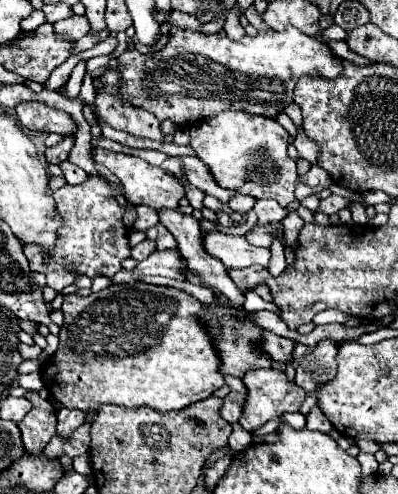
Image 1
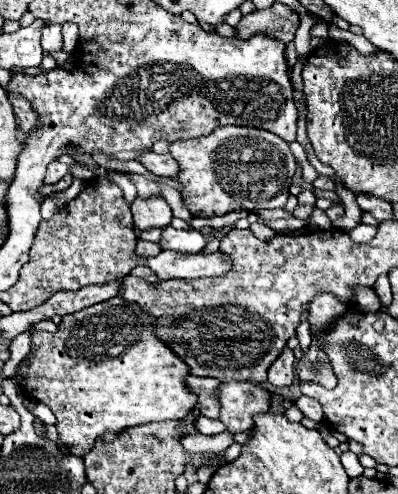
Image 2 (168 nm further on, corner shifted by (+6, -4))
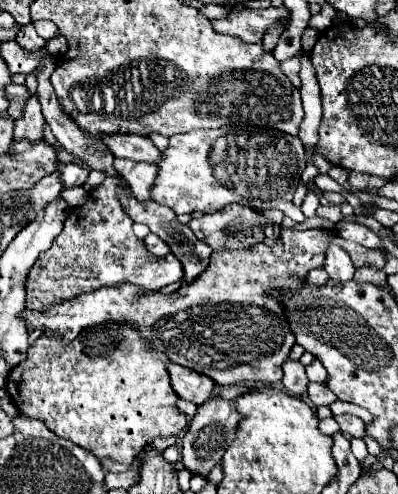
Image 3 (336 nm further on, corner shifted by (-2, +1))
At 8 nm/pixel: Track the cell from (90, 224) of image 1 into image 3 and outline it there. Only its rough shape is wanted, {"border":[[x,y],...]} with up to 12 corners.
{"border":[[122,179],[70,211],[28,273],[28,309],[182,281],[130,227]]}

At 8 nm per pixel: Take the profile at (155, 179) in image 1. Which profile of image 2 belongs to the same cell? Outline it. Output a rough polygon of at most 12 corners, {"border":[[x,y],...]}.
{"border":[[132,174],[130,180],[138,196],[148,198],[158,192],[154,182],[144,176]]}

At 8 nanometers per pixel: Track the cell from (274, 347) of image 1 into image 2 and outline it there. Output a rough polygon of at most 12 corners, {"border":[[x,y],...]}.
{"border":[[290,348],[268,368],[272,386],[290,386],[296,380],[296,360]]}

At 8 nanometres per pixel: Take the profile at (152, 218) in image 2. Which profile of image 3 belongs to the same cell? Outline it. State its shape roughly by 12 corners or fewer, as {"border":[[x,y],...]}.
{"border":[[114,159],[136,201],[150,201],[158,165]]}

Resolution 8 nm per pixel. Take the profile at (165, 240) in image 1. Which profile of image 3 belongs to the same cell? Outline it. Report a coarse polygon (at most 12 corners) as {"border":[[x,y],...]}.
{"border":[[230,203],[188,227],[212,249],[264,239],[266,219]]}

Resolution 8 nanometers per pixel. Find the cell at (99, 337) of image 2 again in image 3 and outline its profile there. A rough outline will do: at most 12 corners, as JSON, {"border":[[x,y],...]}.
{"border":[[132,323],[38,337],[22,415],[130,465],[188,425]]}

